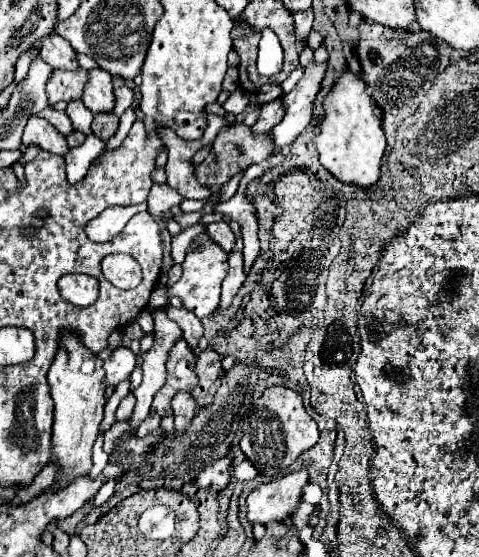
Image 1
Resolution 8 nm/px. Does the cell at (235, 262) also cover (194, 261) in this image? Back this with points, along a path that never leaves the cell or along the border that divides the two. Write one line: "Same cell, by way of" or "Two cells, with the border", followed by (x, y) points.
Two cells, with the border (217, 312), (218, 305), (220, 304), (222, 283), (223, 280), (225, 280), (225, 278), (227, 277), (229, 271), (228, 253)

